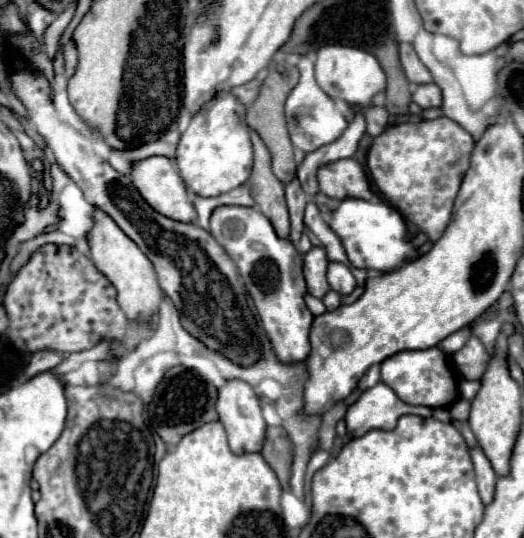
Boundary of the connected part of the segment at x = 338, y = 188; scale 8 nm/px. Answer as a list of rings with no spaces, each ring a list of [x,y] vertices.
[[[337,159],[325,163],[317,169],[319,191],[331,199],[371,199],[373,191],[369,187],[367,175],[359,161],[355,159]]]

